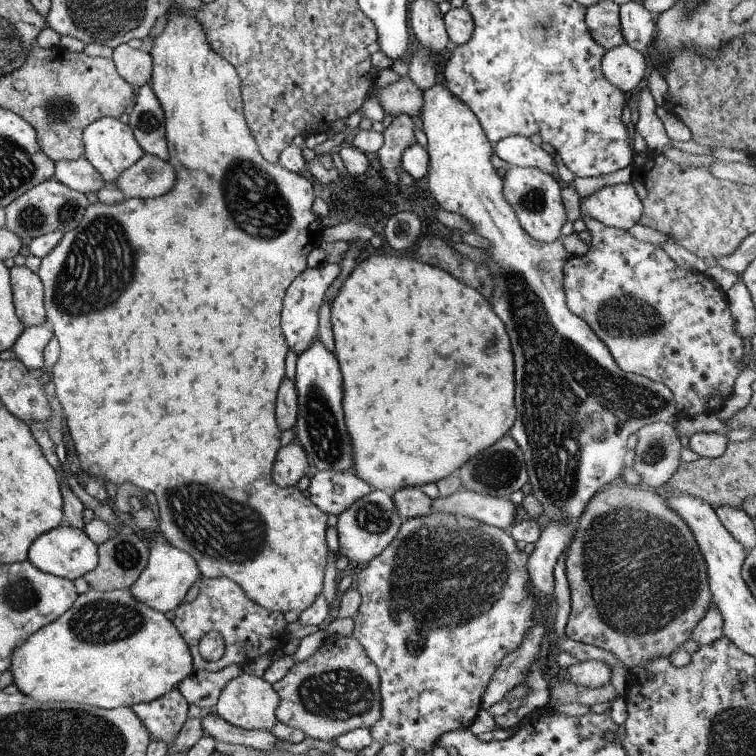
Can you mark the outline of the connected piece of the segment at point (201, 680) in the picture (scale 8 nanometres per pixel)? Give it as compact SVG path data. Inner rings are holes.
M237 664L225 666L217 672L193 670L191 675L181 681L176 690L187 703L192 703L199 709L212 710L225 684L241 673L243 673L242 666Z

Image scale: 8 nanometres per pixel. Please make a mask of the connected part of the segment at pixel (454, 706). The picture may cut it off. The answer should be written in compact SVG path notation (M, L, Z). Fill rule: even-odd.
M432 512L421 518L409 518L403 520L401 528L397 530L395 538L385 546L378 556L369 560L360 567L355 575L357 581L356 590L360 595L360 604L356 616L353 618L354 628L353 638L359 642L365 655L377 668L379 680L379 706L380 714L377 722L369 728L369 734L373 742L378 742L381 746L387 744L398 744L401 748L412 746L415 752L428 749L431 744L436 744L441 738L441 734L447 732L467 729L473 722L475 714L480 710L481 696L499 666L499 662L513 652L521 640L525 637L525 632L533 626L533 612L538 608L537 600L529 592L529 578L525 574L525 560L527 554L519 552L515 547L516 542L511 539L507 531L499 528L485 526L472 518L461 518L451 516L451 514L437 514Z

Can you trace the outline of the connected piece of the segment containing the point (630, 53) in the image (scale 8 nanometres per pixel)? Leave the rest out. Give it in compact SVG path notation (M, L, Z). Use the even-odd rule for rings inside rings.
M627 44L607 50L600 61L601 75L623 94L635 89L645 76L646 56Z

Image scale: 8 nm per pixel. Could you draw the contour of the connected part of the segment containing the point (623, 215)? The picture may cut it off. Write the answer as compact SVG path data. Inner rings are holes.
M628 183L607 184L587 198L579 198L579 214L593 218L605 227L627 231L638 223L642 205Z

